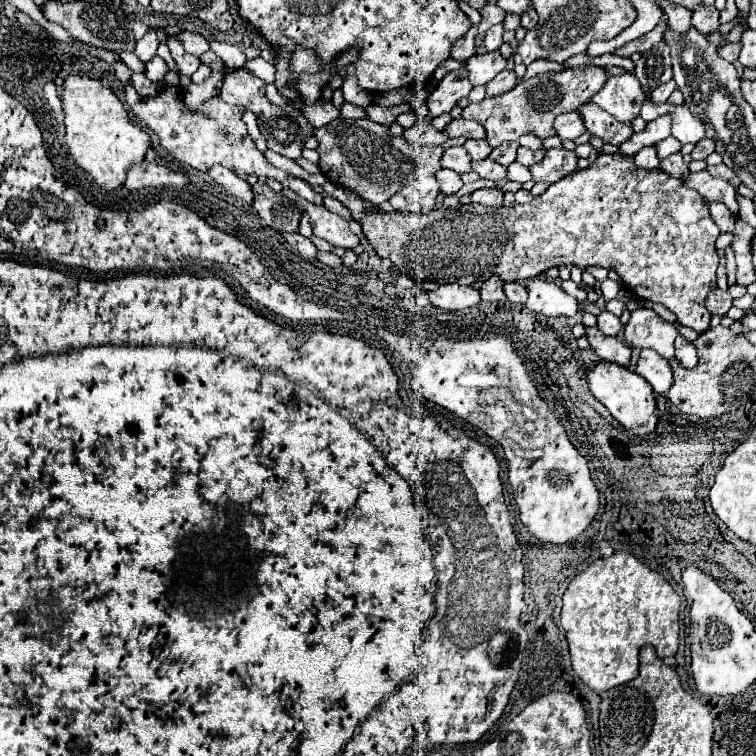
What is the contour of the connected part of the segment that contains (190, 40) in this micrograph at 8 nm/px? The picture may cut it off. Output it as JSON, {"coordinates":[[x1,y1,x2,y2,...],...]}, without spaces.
{"coordinates":[[183,31,183,33,179,33,179,39,183,41,185,51,189,51,189,53,195,55,195,57,201,57,203,53,209,51,209,41,207,41,203,35,199,35,199,33]]}

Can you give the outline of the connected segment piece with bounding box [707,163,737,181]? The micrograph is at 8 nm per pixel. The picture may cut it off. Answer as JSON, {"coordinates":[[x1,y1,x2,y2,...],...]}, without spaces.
{"coordinates":[[725,163,715,165,715,167,707,167,707,171,709,171,709,175,713,175,713,177,721,177,721,179,725,179,725,181,731,181,731,179,737,177,735,171,729,169]]}

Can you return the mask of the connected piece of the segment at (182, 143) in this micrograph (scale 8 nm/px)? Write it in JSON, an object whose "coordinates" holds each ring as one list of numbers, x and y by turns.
{"coordinates":[[167,87,155,97,145,97,133,107,133,121,141,127,149,127,157,133,161,139,161,147,173,155,177,161,197,169,197,171,209,171,211,165,223,165,231,171,241,171,257,177,275,177,284,188,299,193,303,199,322,205,323,197,313,191,308,182,301,178,294,177,281,169,275,169,263,153,255,147,253,139,247,133,247,127,243,123,245,107,233,107,221,101,221,97,211,97,199,107,189,107,183,97,181,90,177,87]]}

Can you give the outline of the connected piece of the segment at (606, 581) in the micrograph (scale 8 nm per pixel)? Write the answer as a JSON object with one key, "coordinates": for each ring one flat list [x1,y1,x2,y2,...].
{"coordinates":[[617,551,607,559,593,561,583,573,579,573,569,583,563,595,563,609,559,619,561,627,567,631,565,637,569,641,571,663,575,673,593,691,603,693,611,687,617,687,637,677,637,659,639,659,639,649,643,645,651,643,661,659,675,655,679,647,679,607,681,599,673,591,673,587,665,581,665,577,649,569,635,555,627,551]]}

